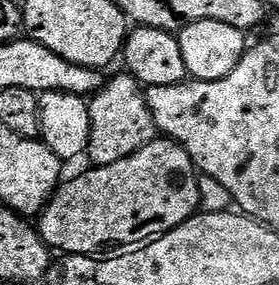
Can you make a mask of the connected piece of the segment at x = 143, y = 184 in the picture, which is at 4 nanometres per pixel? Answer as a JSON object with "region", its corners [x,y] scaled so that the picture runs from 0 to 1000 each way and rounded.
{"region":[[[602,484],[541,495],[513,512],[513,526],[484,526],[470,554],[427,554],[427,568],[398,582],[333,582],[315,596],[323,604],[265,632],[237,628],[190,677],[186,702],[161,719],[161,740],[140,761],[140,825],[179,874],[222,870],[222,888],[254,898],[330,898],[387,856],[502,863],[670,779],[706,754],[720,726],[713,593],[663,516]]]}

